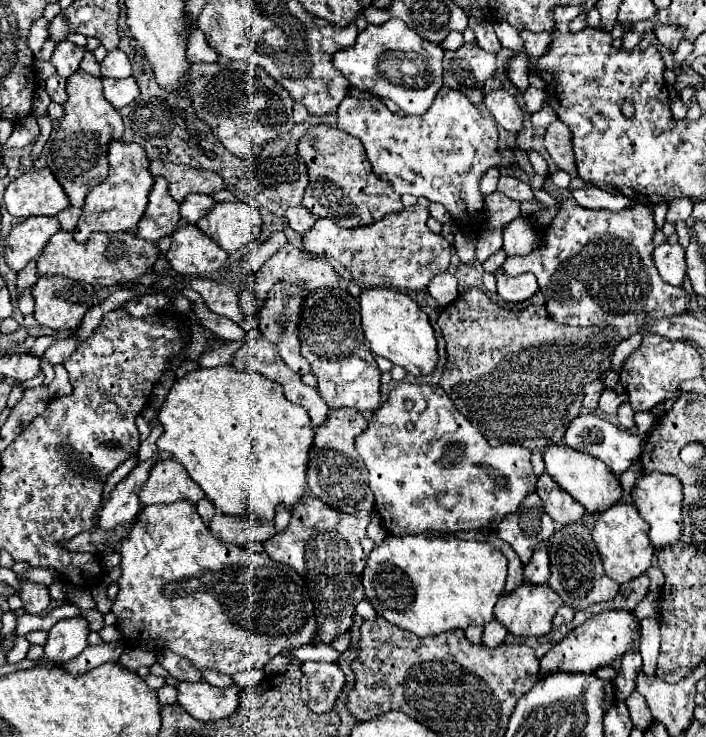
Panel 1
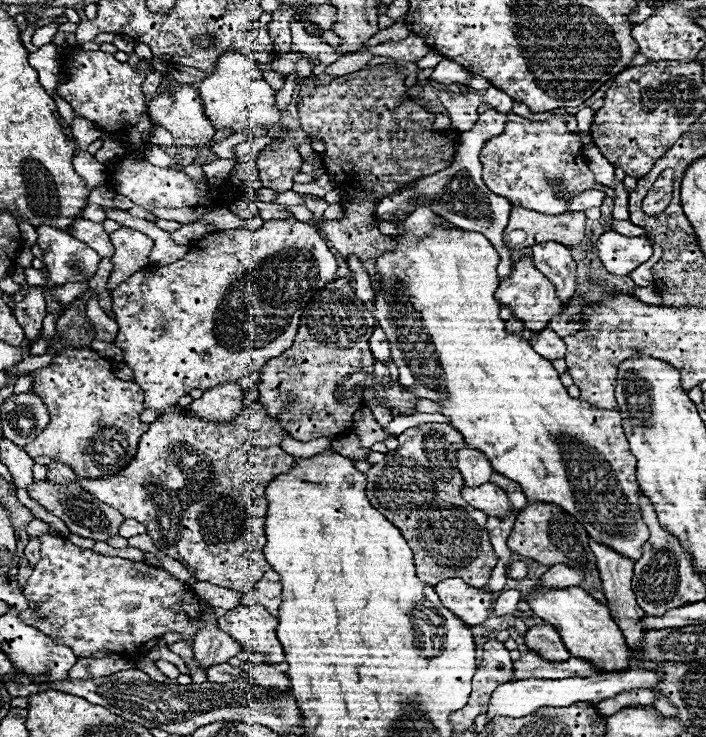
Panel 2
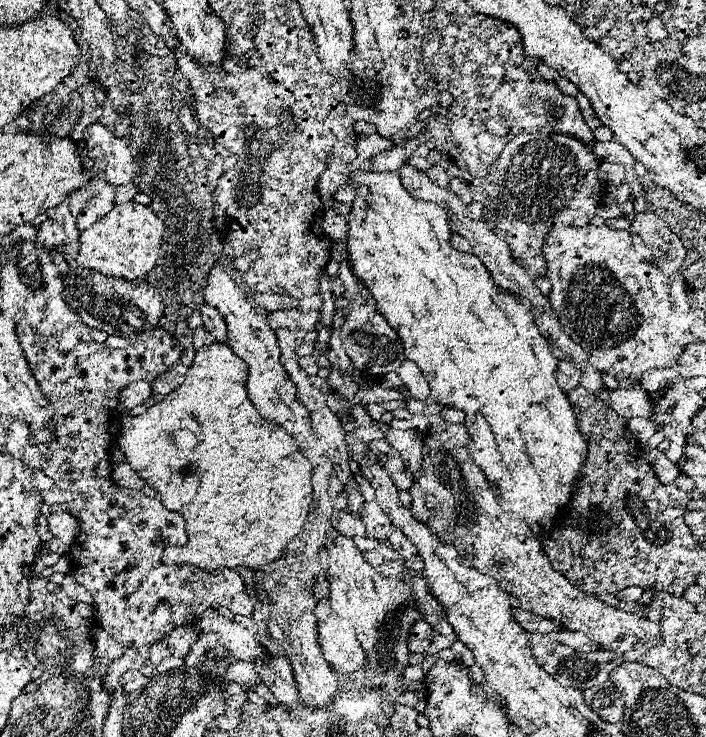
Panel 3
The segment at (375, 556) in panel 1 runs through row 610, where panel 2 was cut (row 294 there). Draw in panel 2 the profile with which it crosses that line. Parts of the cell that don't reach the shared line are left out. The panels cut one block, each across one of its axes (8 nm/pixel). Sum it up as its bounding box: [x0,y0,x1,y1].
[372,206,648,562]

